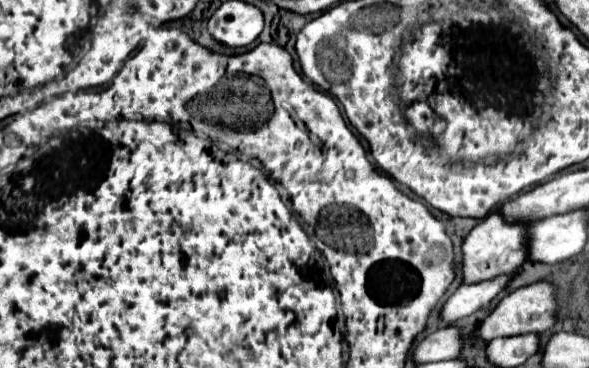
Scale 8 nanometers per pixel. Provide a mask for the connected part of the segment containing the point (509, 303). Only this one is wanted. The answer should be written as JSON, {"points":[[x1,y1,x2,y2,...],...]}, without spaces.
{"points":[[543,282,543,284,533,284,527,288,519,288,511,294,507,294,497,308,485,316,475,332,471,334,475,340,483,340,483,342,491,342,495,338,507,338,507,336,519,336,519,334,529,334,529,332,545,332,551,330,555,326,555,288,551,282]]}

